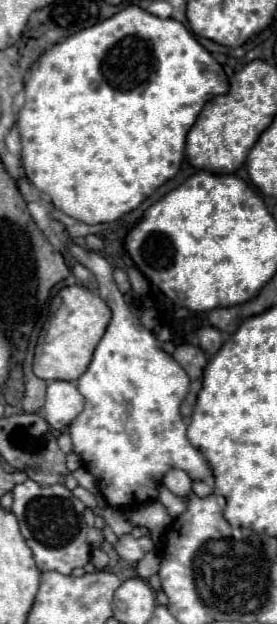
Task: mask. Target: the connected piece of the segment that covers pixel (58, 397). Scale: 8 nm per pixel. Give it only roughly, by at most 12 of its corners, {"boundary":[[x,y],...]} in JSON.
{"boundary":[[52,381],[42,407],[54,429],[82,411],[84,397],[70,381]]}

